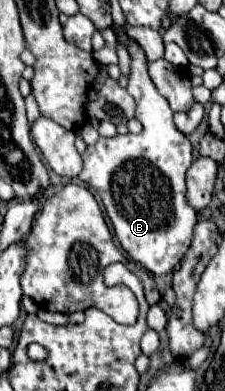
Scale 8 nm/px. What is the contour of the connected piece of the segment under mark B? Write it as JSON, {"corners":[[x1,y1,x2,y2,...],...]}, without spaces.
{"corners":[[127,26,119,28,125,34,125,48,131,56,131,72,127,92,137,102,137,120,143,124,139,134,99,138,83,152,83,170,79,178,97,194,111,218,115,236,123,250,155,276,171,274,191,246,197,212,185,202,185,172,193,164,193,148,185,134,173,124,173,110,157,92,147,66,149,60,139,42,127,36]]}

